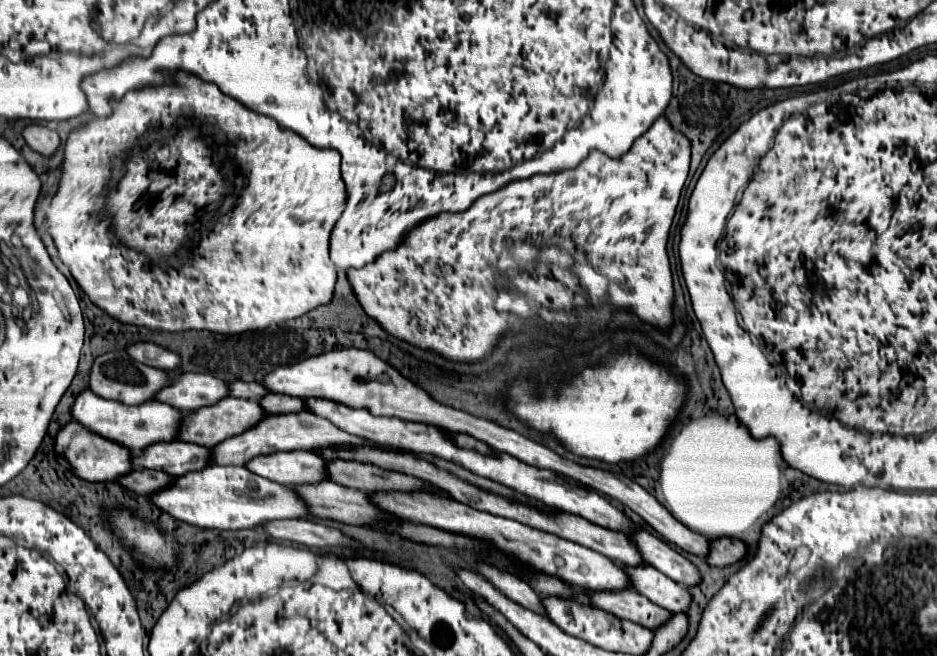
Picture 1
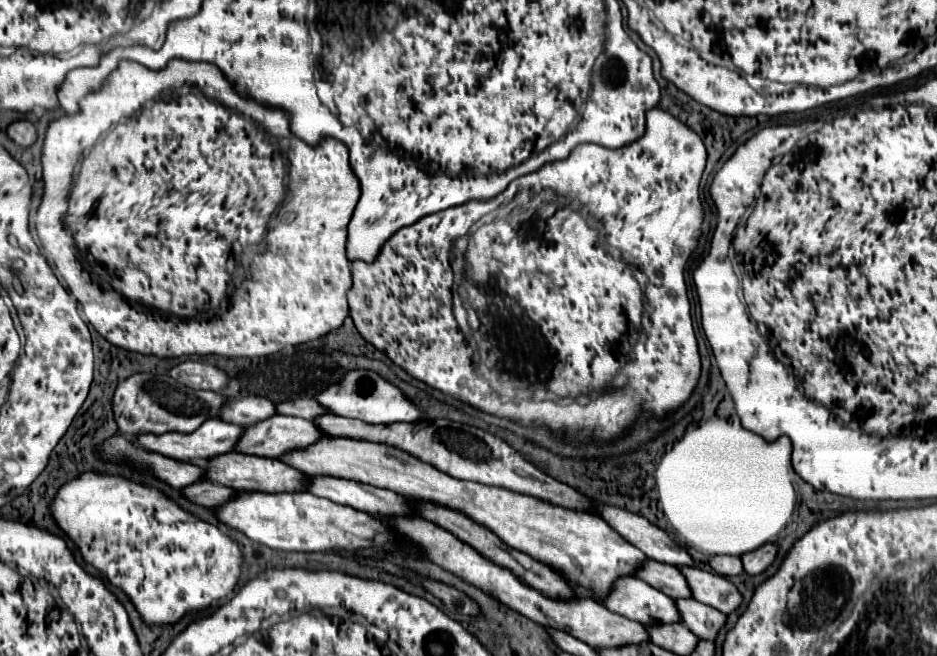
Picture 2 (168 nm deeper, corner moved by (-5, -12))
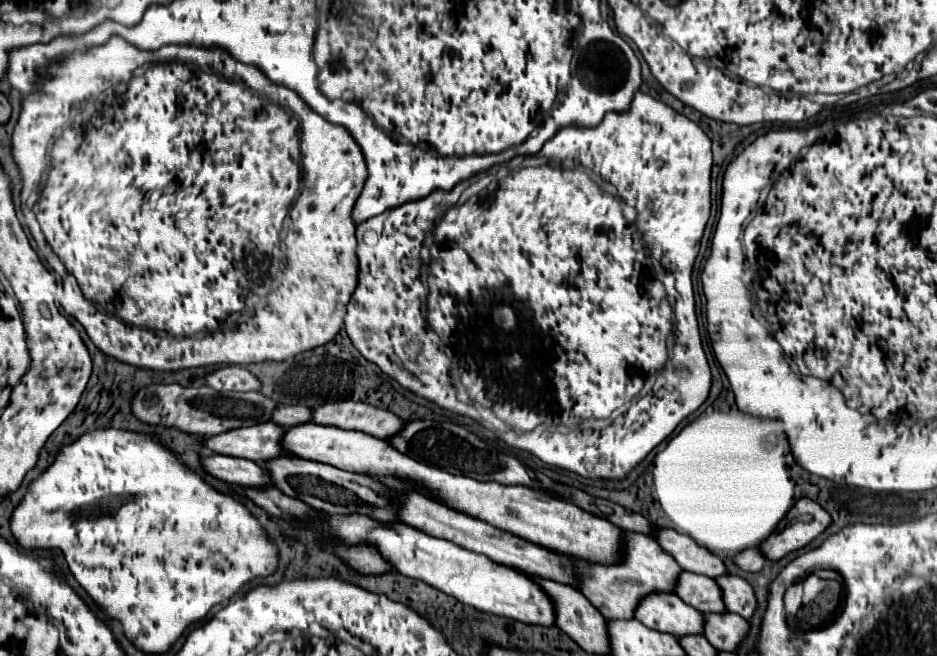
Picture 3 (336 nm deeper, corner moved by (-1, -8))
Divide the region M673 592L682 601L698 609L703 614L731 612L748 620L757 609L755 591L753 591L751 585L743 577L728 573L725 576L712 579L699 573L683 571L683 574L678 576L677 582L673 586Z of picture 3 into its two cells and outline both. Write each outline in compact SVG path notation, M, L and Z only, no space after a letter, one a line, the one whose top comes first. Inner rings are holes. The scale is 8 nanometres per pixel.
M683 571L673 586L673 592L682 601L703 614L726 612L725 600L722 600L722 590L711 577Z
M725 574L715 578L722 590L722 600L725 600L726 612L741 615L750 619L757 609L755 591L741 576Z

